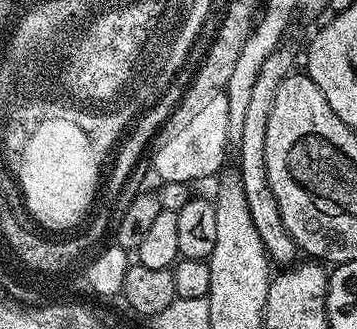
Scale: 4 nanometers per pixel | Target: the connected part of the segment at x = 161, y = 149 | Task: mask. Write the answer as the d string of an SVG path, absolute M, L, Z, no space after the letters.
M226 94L209 101L209 104L197 112L197 117L183 123L171 139L158 144L157 154L153 157L153 169L157 172L158 182L179 183L189 185L193 181L201 181L204 177L216 178L225 165L225 152L230 152L231 138L229 135L230 110Z

